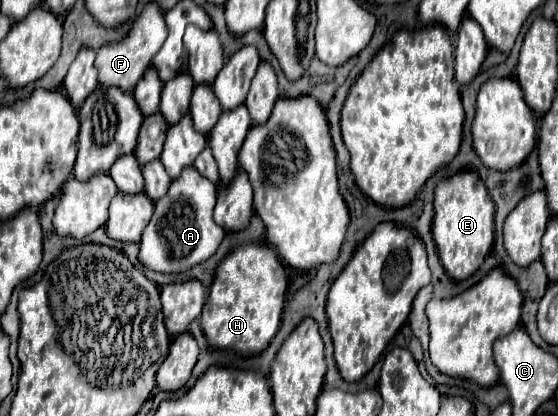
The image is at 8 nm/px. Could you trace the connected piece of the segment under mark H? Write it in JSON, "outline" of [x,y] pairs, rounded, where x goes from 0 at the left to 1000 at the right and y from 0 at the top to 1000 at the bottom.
{"outline":[[[435,587],[410,606],[389,639],[375,721],[360,755],[360,788],[375,832],[461,856],[500,793],[511,697],[514,654],[486,591]]]}

